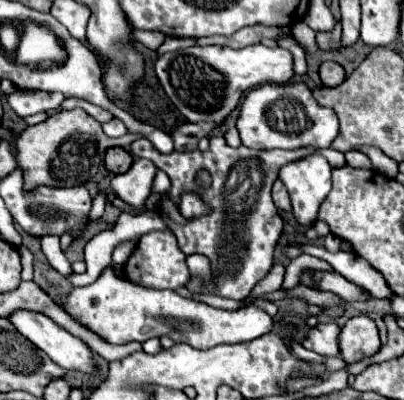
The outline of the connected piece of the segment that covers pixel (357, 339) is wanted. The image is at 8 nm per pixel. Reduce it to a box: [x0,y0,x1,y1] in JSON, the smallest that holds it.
[340,316,380,362]

